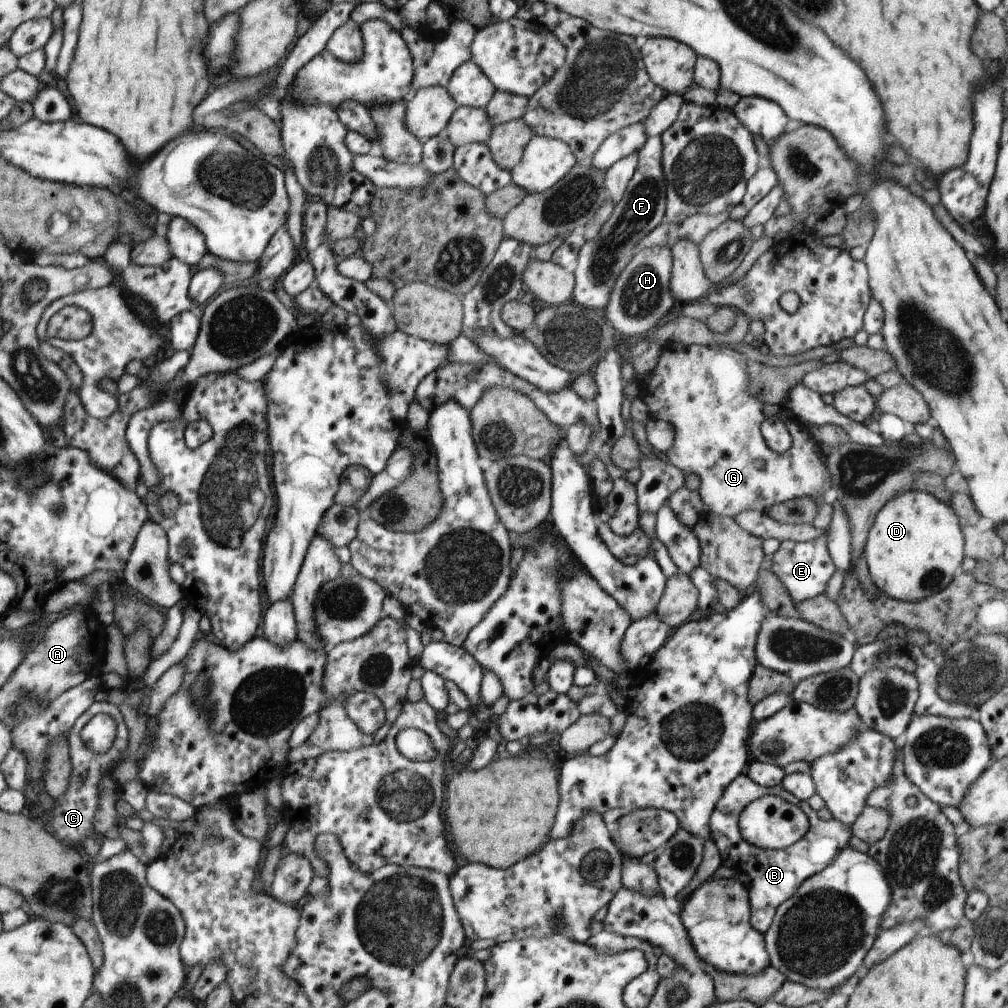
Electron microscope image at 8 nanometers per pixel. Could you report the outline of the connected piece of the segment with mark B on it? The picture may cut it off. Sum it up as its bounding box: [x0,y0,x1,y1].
[708,773,852,934]

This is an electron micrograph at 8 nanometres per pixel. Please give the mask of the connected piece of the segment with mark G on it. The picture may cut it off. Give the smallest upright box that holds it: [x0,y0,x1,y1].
[639,343,831,518]

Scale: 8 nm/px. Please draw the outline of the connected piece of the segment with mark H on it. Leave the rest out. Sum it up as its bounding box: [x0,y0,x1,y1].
[603,245,676,337]

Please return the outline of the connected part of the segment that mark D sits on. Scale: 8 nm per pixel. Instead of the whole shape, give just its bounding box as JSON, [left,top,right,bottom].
[863,491,963,601]

